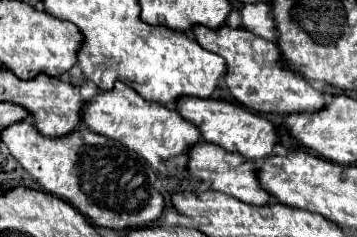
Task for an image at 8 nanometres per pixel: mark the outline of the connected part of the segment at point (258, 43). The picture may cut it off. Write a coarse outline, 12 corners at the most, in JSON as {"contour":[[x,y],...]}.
{"contour":[[194,25],[226,61],[224,83],[260,113],[314,111],[324,97],[274,65],[274,43],[246,29]]}

